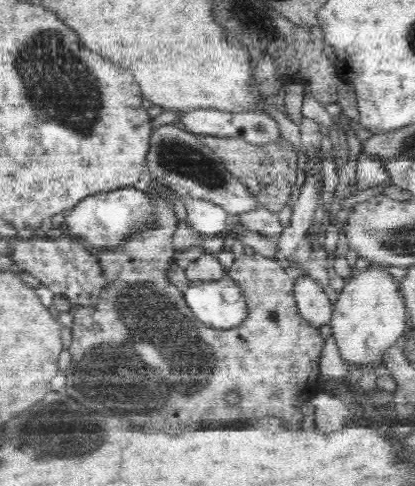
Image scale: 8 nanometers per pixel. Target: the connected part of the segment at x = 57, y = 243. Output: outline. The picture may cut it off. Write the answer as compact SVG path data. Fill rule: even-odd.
M62 232L52 233L54 236L44 238L34 236L30 240L18 240L18 236L10 240L10 250L17 272L29 272L47 286L52 294L63 294L72 305L91 306L97 303L100 293L105 291L106 280L99 266L99 260L81 240L65 236Z

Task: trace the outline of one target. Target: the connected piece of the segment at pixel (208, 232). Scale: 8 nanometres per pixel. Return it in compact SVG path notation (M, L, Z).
M186 198L183 203L187 212L186 223L194 230L206 236L222 235L228 214L221 206L195 198Z

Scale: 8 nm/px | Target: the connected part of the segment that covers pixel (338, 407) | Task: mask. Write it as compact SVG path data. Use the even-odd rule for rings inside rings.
M322 390L310 401L315 406L314 418L316 428L320 432L330 434L349 424L350 410L340 398L324 393Z

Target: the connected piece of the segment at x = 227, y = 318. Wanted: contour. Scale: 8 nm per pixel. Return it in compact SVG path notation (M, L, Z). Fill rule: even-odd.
M229 275L208 283L189 283L183 296L195 318L212 330L236 329L248 316L242 290Z

